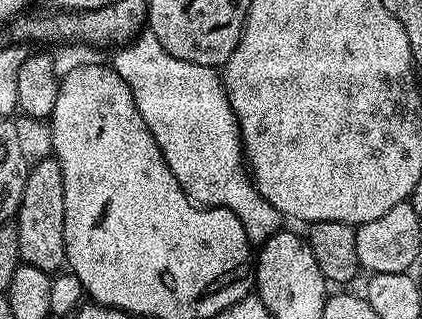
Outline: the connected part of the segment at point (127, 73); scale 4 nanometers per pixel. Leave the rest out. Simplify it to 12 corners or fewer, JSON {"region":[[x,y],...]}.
{"region":[[142,29],[111,59],[175,180],[235,212],[282,229],[243,161],[214,67]]}

